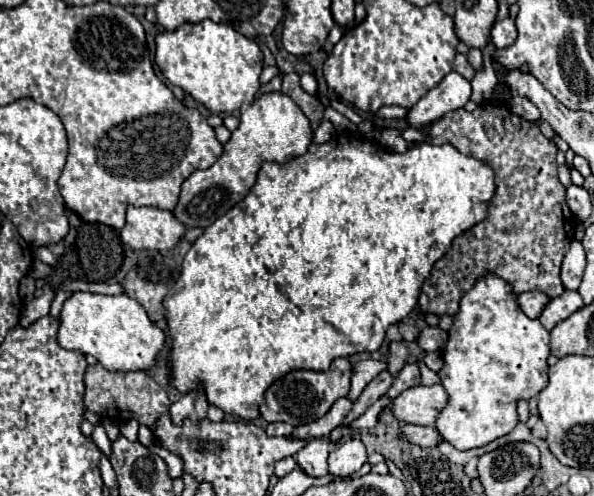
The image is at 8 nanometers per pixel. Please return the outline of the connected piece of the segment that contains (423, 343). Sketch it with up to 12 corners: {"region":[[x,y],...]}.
{"region":[[425,327],[417,345],[423,351],[441,351],[447,331]]}

